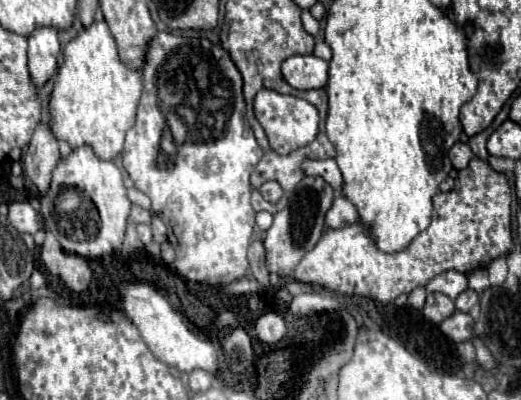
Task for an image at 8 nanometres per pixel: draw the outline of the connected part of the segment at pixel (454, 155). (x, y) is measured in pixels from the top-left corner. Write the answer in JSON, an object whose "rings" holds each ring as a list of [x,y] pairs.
{"rings":[[[463,142],[453,144],[453,148],[449,150],[449,160],[451,160],[451,164],[453,164],[455,170],[467,168],[467,164],[469,164],[471,158],[473,158],[473,152],[471,152],[471,148],[469,148],[467,144],[463,144]]]}

